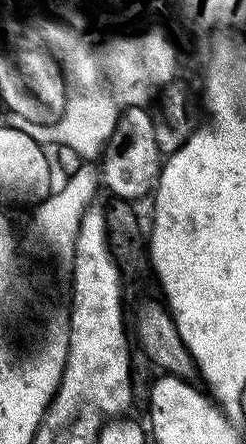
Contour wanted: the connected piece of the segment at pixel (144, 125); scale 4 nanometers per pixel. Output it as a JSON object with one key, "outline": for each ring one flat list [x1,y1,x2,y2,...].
{"outline":[[129,107,121,119,118,120,118,130,114,138,110,140,105,148,102,163,100,162,100,179,106,187,111,191,111,196,125,199,127,201,139,201,153,192,157,182,158,175,162,172,164,156,158,150,156,145,156,129,154,128,154,115,149,112,146,107]]}

